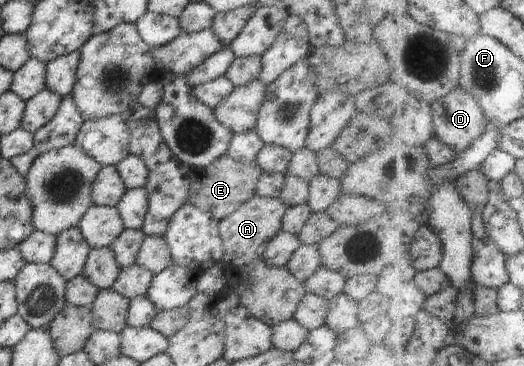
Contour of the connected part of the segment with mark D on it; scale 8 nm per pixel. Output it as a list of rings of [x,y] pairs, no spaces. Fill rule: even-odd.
[[[462,86],[432,106],[436,136],[458,154],[469,149],[490,125],[481,105]]]

